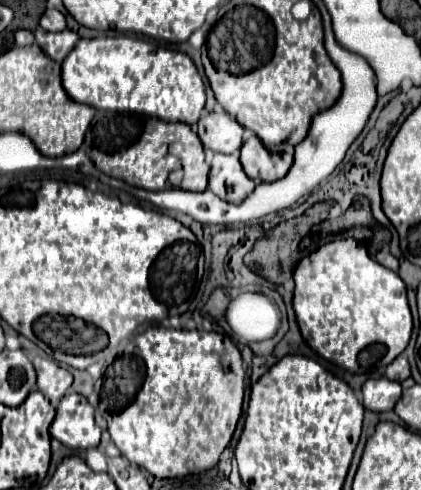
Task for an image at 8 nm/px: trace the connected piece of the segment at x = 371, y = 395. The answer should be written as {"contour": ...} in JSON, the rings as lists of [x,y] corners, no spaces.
{"contour":[[[371,378],[363,384],[363,404],[373,412],[385,412],[395,406],[401,396],[401,384],[389,378]]]}

